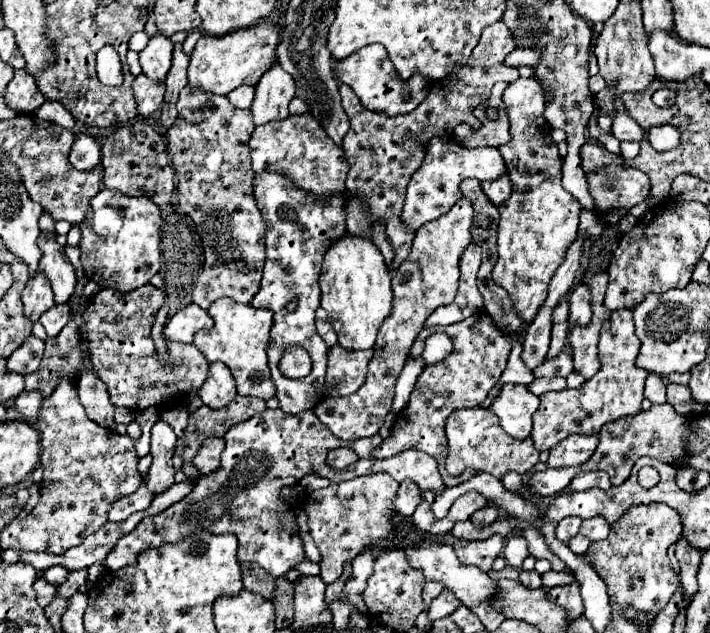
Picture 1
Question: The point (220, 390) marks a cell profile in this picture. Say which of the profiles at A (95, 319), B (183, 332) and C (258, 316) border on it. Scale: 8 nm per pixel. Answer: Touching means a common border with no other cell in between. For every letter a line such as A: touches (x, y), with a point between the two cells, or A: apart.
A: touches (205, 379)
B: apart
C: touches (229, 370)

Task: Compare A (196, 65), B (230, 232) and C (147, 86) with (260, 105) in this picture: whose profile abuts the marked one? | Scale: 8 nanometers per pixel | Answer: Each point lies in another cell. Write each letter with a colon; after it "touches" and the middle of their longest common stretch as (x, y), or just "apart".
A: touches (264, 72)
B: touches (251, 118)
C: apart

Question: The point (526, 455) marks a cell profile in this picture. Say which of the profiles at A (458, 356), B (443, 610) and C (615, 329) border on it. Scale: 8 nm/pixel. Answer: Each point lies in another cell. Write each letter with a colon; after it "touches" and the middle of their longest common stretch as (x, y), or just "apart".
A: touches (447, 444)
B: apart
C: touches (534, 444)

